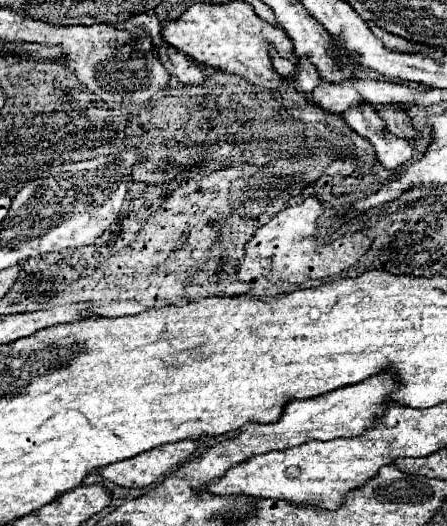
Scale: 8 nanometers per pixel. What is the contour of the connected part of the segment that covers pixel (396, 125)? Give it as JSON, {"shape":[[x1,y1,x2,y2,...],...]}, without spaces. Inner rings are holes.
{"shape":[[379,106,377,114,383,116,385,120,385,128,391,130,393,136,399,138,407,138,407,140,415,140,419,138,421,132,417,132,411,124,411,118,405,110,405,106]]}

